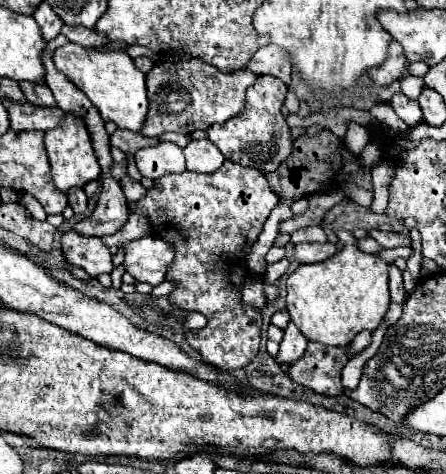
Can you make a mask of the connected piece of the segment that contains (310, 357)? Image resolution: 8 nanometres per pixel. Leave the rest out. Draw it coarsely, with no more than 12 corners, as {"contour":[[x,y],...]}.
{"contour":[[309,343],[289,377],[341,395],[347,347]]}

